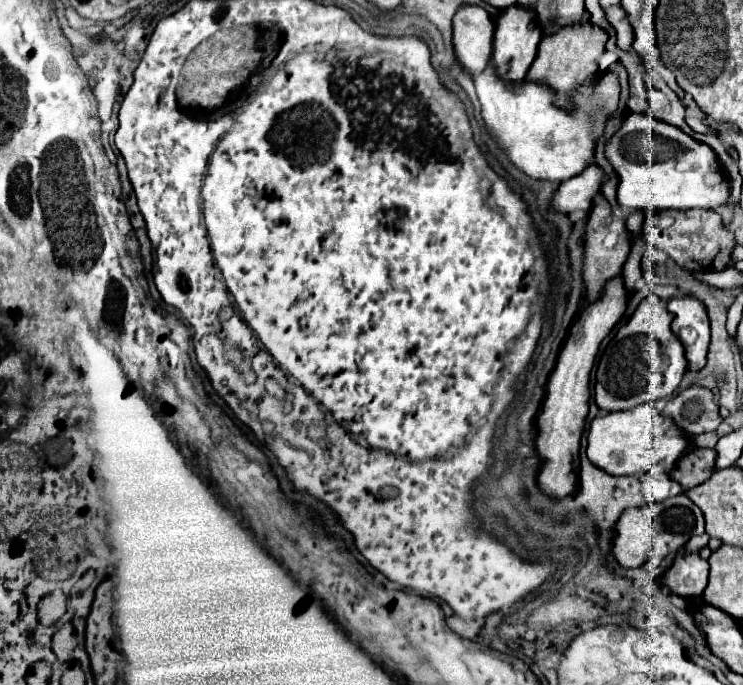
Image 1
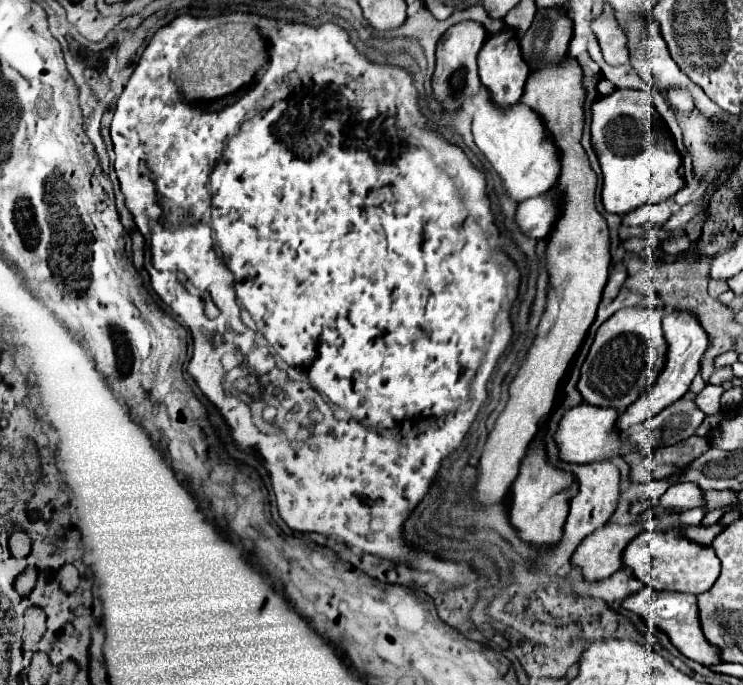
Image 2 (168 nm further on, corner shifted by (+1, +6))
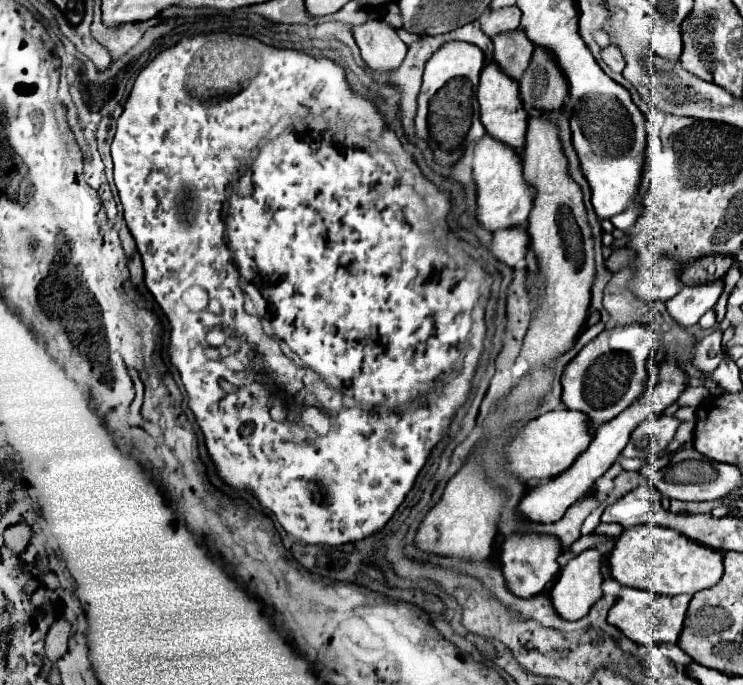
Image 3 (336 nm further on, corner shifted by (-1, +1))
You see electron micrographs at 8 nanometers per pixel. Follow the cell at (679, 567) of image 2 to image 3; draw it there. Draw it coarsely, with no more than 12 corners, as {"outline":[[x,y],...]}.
{"outline":[[655,524],[623,530],[617,582],[661,596],[697,594],[723,554]]}

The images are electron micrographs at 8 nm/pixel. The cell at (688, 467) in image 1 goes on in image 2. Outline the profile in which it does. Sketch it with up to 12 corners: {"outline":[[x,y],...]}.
{"outline":[[705,437],[657,449],[631,465],[631,483],[667,479],[709,449]]}

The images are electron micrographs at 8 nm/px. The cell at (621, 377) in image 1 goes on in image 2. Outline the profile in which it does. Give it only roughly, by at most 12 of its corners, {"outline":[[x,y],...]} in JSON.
{"outline":[[663,309],[609,317],[577,391],[627,409],[665,365]]}

